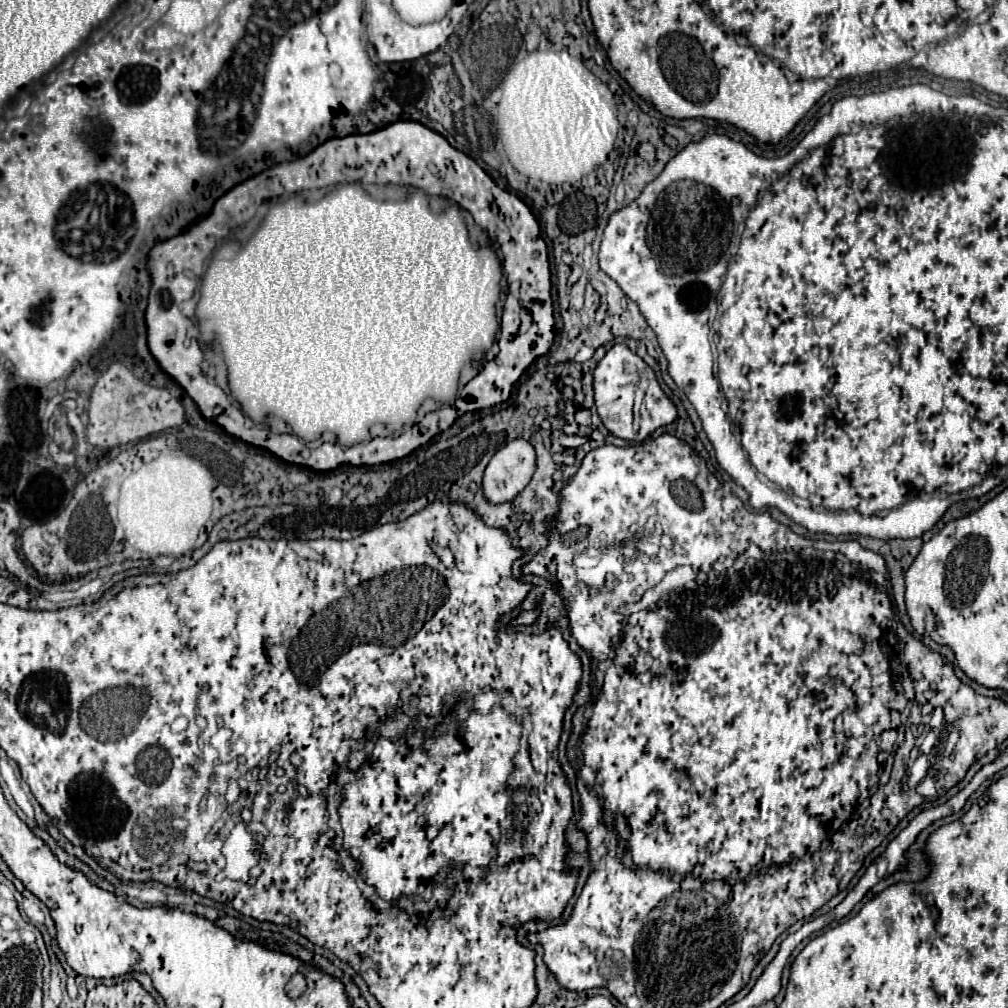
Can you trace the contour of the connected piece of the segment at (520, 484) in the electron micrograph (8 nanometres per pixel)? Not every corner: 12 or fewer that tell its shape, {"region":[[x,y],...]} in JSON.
{"region":[[517,438],[483,472],[487,502],[513,500],[535,472],[533,446]]}

